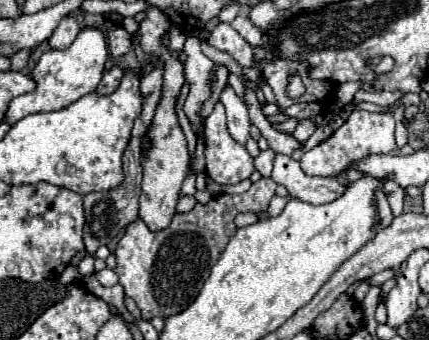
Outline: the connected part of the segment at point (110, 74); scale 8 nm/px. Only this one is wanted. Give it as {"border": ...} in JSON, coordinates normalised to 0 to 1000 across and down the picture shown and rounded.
{"border":[[[266,194],[256,209],[249,209],[226,256],[226,274],[231,279],[259,279],[282,241],[289,212],[275,194]]]}

